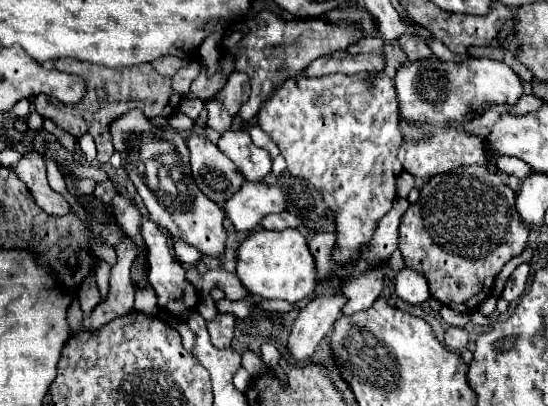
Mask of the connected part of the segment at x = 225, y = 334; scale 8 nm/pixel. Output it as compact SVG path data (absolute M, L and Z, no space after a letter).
M218 313L212 321L208 321L208 333L210 333L210 341L214 343L214 347L218 349L230 347L232 337L234 337L234 327L240 321L248 323L248 319L236 319L230 313Z

